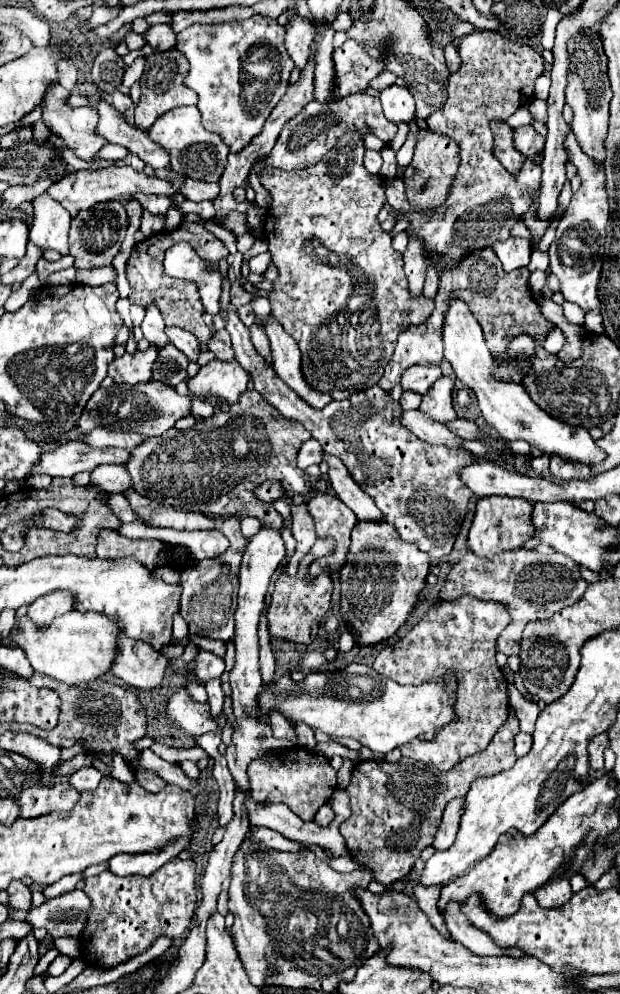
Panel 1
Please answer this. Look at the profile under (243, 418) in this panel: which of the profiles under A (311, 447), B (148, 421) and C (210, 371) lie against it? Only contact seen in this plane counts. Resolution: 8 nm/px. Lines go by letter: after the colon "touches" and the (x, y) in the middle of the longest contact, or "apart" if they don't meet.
A: touches (298, 454)
B: touches (161, 433)
C: touches (237, 401)

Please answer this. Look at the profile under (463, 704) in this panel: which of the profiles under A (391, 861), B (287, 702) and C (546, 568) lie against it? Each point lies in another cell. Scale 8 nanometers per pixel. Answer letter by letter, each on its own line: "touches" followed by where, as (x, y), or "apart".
A: touches (465, 757)
B: touches (420, 684)
C: touches (485, 600)

